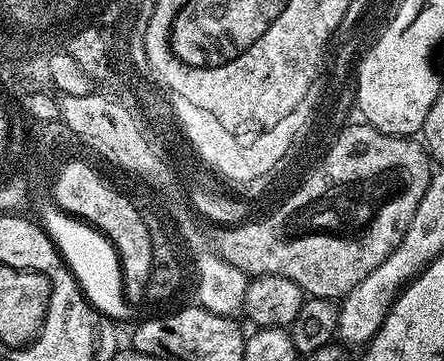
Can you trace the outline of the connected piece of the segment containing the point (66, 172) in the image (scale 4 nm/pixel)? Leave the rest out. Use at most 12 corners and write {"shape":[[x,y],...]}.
{"shape":[[83,161],[54,178],[60,210],[105,234],[135,291],[147,277],[147,232]]}

